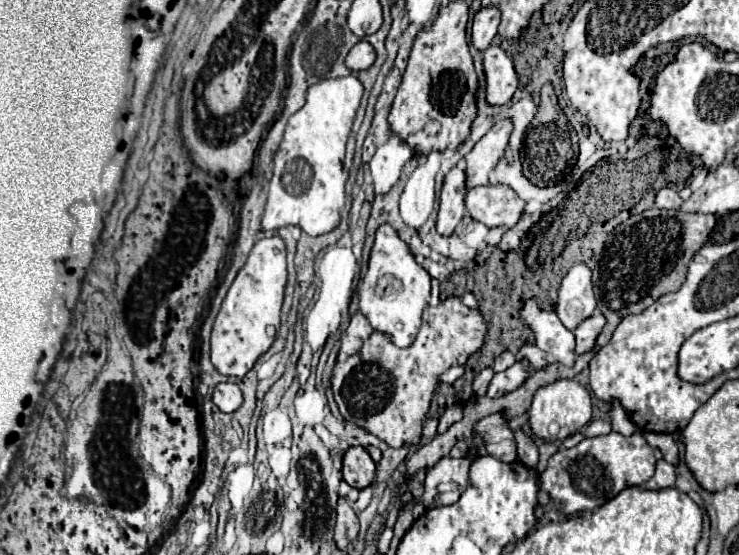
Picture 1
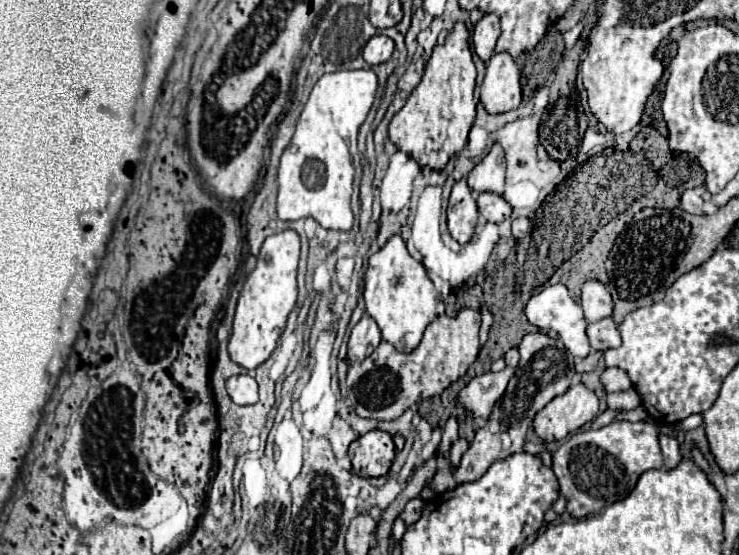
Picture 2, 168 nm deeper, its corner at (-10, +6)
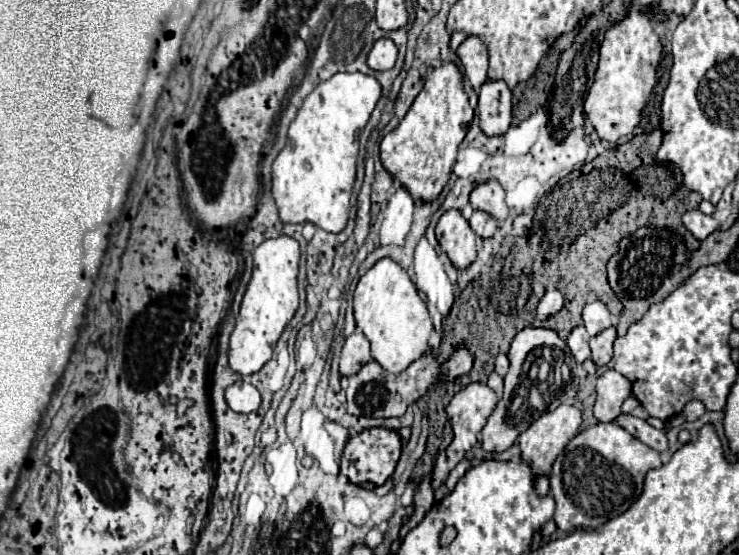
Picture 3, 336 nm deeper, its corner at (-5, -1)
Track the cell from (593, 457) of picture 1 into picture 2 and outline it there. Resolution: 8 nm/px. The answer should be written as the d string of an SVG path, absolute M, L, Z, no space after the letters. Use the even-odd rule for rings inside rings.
M612 421L602 429L588 429L572 435L552 455L552 471L566 497L566 511L580 519L598 513L610 503L624 499L636 485L638 477L650 469L662 469L658 425L650 421Z

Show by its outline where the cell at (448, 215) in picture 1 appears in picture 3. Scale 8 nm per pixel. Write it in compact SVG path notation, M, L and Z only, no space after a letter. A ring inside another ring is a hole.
M449 210L441 216L435 228L435 236L441 250L449 256L451 264L457 270L465 270L473 264L477 256L477 236L473 234L469 222L461 216L459 210Z

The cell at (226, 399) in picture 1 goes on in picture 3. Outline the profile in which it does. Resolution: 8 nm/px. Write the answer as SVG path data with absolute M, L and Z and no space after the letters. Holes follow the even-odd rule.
M241 380L241 382L235 382L233 386L229 386L225 390L225 398L227 398L229 408L235 412L247 414L247 412L255 412L261 406L259 390L247 380Z

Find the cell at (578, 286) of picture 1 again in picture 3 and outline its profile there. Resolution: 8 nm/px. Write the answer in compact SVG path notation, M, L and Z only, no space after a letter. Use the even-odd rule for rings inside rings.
M591 302L591 304L587 304L585 310L583 310L583 320L585 320L585 328L587 328L587 332L591 336L597 336L603 330L607 330L609 326L613 326L613 316L605 308L603 302Z

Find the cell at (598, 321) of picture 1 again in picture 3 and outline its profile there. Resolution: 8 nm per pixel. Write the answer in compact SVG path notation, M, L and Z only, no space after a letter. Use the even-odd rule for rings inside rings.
M611 326L611 328L607 328L601 334L591 338L591 352L593 352L591 358L597 366L605 366L605 364L611 362L615 338L617 338L617 328L615 326Z

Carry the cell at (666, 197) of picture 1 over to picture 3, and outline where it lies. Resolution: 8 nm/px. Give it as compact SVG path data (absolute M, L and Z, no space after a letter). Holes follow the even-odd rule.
M693 210L693 212L687 212L683 216L683 224L687 226L687 230L697 238L697 240L705 240L709 234L713 234L719 224L717 220L713 220L711 216L705 216L703 212L699 210Z

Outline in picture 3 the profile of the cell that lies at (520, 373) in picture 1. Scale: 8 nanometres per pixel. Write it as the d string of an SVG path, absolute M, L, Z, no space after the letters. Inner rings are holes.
M479 382L469 384L465 390L459 390L459 392L451 398L451 402L449 402L449 406L447 406L447 414L449 414L449 420L451 420L455 438L453 438L453 442L449 444L447 454L441 452L439 458L437 458L437 462L435 462L435 468L433 468L433 474L431 474L431 486L433 486L433 490L437 490L441 484L445 484L449 472L463 460L465 452L469 452L469 450L477 444L477 436L479 436L479 432L483 430L483 426L485 426L487 418L491 416L493 408L497 406L497 400L499 400L499 396L493 394L493 390L489 390L487 384L479 384Z

